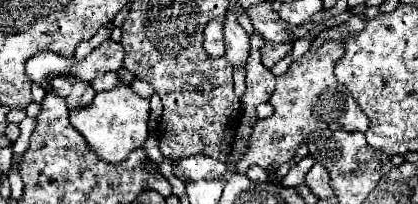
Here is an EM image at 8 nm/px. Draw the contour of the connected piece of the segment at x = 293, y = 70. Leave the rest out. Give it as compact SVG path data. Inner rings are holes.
M325 42L315 52L307 52L299 60L295 60L283 76L277 76L277 86L269 100L275 110L269 118L257 120L249 138L249 146L237 162L237 174L245 174L253 164L271 168L291 160L297 152L297 146L315 130L367 130L369 118L353 100L351 92L343 84L339 84L333 74L333 66L341 56L341 42Z

